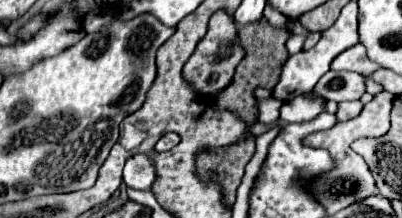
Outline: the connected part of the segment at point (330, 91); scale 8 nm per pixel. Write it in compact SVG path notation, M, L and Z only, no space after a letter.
M328 70L314 86L314 94L334 102L358 100L364 94L364 76L356 72Z

